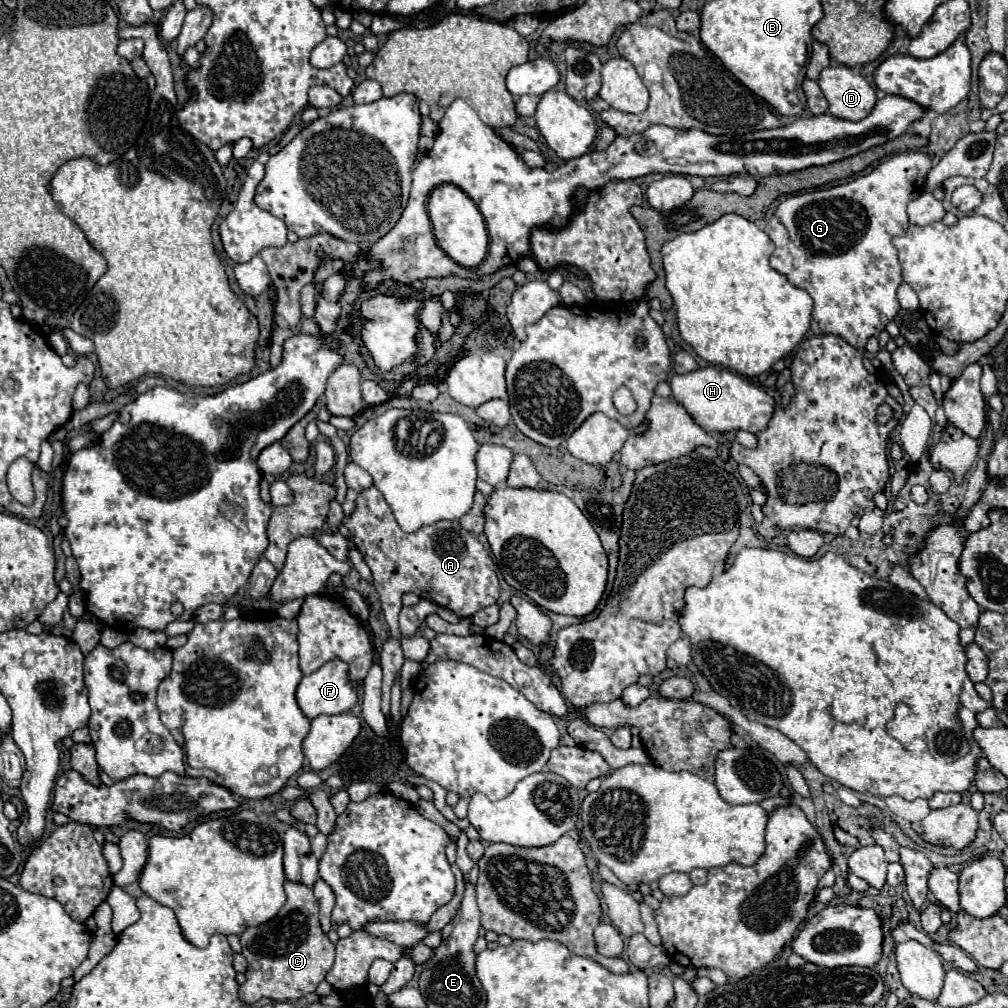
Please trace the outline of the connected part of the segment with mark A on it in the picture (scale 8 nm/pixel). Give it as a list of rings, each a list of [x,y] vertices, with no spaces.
[[[376,487],[358,493],[354,511],[346,515],[342,523],[350,529],[350,537],[356,549],[364,555],[374,575],[374,587],[380,595],[382,611],[390,627],[392,639],[388,639],[380,651],[380,665],[384,669],[382,713],[390,717],[390,689],[398,679],[404,663],[404,655],[398,643],[398,613],[402,609],[402,595],[414,593],[454,611],[458,617],[472,617],[476,609],[490,607],[500,599],[496,565],[482,543],[464,531],[458,521],[438,521],[414,533],[404,533],[398,527],[384,495]]]

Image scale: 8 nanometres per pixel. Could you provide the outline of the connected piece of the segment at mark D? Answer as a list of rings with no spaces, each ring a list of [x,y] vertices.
[[[832,63],[820,73],[818,85],[828,99],[830,113],[840,119],[860,121],[876,105],[876,91],[862,75],[854,73],[846,65]]]

